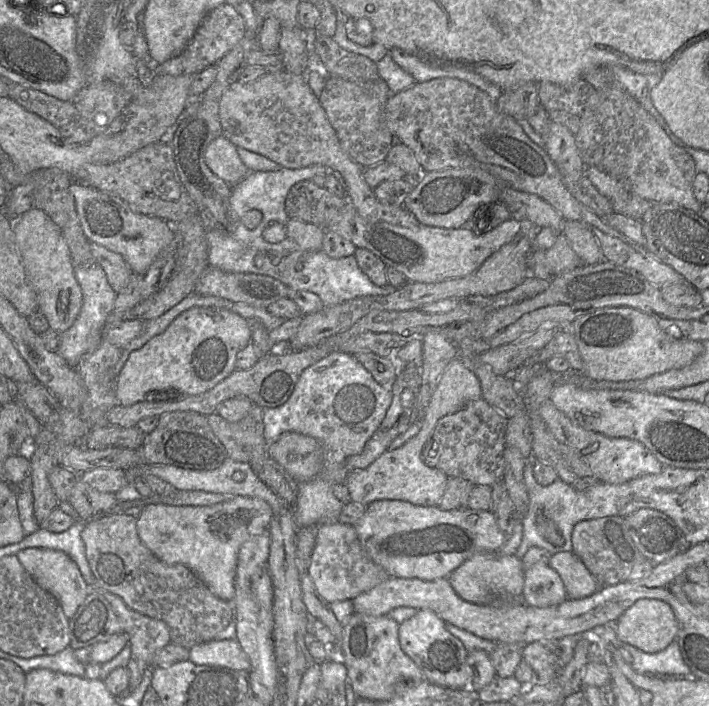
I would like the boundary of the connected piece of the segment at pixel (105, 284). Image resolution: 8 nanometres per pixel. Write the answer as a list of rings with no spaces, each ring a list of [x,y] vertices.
[[[98,264],[87,267],[74,267],[74,274],[82,293],[82,307],[72,326],[59,334],[59,346],[56,352],[71,367],[77,368],[80,361],[95,351],[101,343],[100,329],[106,318],[114,310],[117,292],[110,286],[104,270]]]

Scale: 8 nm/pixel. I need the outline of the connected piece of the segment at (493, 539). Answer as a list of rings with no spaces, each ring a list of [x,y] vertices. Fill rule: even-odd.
[[[376,500],[366,506],[362,518],[354,525],[366,554],[391,578],[435,580],[446,578],[469,557],[477,553],[497,552],[507,536],[497,525],[490,510],[442,510],[438,506],[419,506],[402,500]]]

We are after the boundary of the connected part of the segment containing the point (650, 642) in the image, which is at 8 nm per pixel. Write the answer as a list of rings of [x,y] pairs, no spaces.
[[[653,598],[637,600],[614,625],[620,642],[651,654],[666,649],[679,630],[672,607]]]

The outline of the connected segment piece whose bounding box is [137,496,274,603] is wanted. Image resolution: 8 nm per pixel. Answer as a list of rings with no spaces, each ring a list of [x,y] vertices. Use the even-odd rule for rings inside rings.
[[[233,496],[206,506],[147,504],[137,518],[137,532],[161,561],[185,565],[215,596],[233,603],[240,547],[251,537],[268,531],[273,517],[269,503],[251,496]]]

